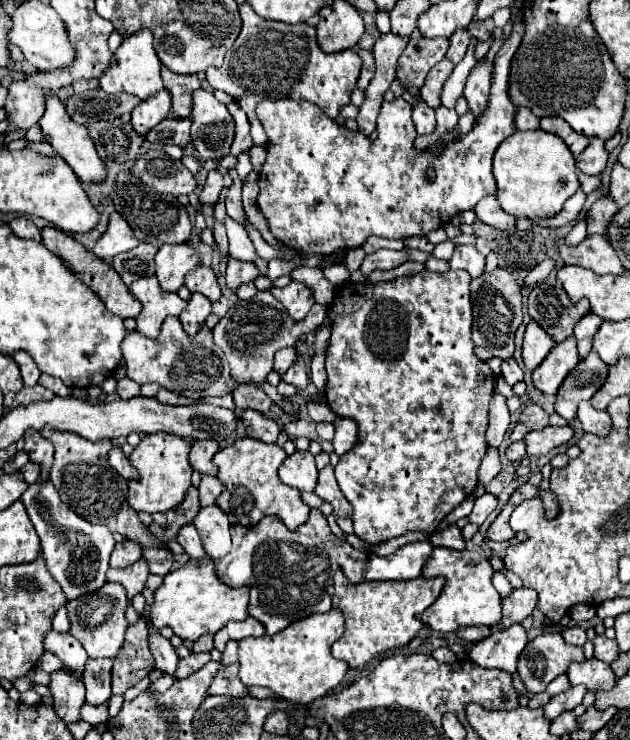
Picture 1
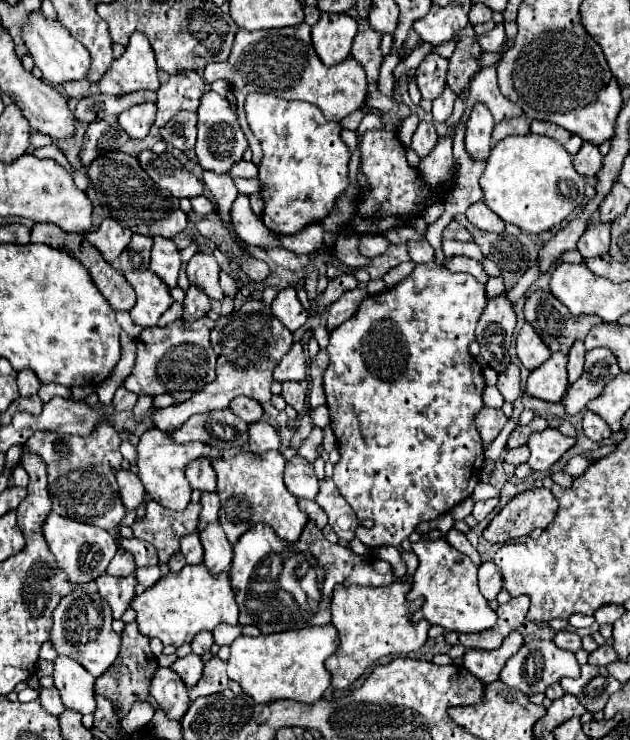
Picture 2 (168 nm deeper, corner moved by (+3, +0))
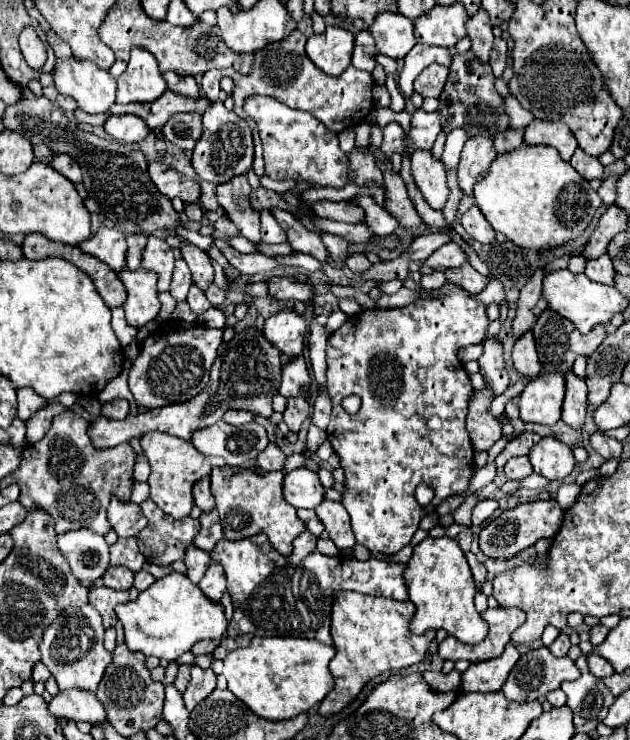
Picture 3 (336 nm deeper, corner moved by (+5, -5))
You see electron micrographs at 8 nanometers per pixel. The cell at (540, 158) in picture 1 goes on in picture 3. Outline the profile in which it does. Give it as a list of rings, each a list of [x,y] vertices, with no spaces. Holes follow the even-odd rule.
[[[521,146],[521,150],[513,150],[509,154],[501,154],[495,158],[489,174],[475,186],[475,202],[493,226],[495,232],[501,232],[519,248],[533,250],[555,250],[573,242],[585,228],[591,224],[595,212],[601,208],[599,194],[589,186],[589,182],[553,148],[545,146]]]

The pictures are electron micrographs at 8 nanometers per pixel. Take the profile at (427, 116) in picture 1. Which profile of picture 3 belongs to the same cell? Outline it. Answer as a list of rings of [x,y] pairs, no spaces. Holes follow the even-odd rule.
[[[417,150],[411,158],[413,164],[413,178],[425,200],[433,210],[441,210],[449,198],[447,188],[447,174],[445,166],[431,156],[431,152]]]

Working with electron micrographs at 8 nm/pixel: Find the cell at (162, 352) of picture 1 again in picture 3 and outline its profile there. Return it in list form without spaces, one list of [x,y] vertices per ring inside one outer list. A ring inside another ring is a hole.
[[[167,320],[159,324],[157,330],[145,338],[139,356],[135,358],[129,370],[129,390],[135,398],[135,404],[145,408],[163,408],[197,396],[209,384],[209,370],[217,358],[217,348],[221,346],[221,340],[223,340],[223,330],[207,328],[203,324],[187,324],[183,320]]]

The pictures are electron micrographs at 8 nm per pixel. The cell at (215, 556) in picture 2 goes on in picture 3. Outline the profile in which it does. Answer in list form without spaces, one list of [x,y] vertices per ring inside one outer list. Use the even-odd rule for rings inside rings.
[[[211,562],[209,570],[205,572],[203,580],[199,582],[199,588],[201,592],[211,600],[211,602],[221,602],[225,590],[227,590],[227,584],[225,584],[225,574],[221,570],[219,564]]]

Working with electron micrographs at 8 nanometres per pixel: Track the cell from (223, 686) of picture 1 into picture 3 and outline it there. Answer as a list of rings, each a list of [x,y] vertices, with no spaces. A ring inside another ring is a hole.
[[[191,666],[191,680],[183,694],[187,710],[193,710],[205,696],[209,696],[215,690],[215,680],[217,676],[213,674],[211,668],[203,670],[199,666]]]

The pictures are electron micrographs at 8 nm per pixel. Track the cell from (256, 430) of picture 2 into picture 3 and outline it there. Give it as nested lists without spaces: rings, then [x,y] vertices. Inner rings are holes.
[[[269,444],[259,456],[257,456],[257,466],[265,472],[275,472],[275,470],[283,470],[285,466],[285,454],[279,450],[277,444]]]

